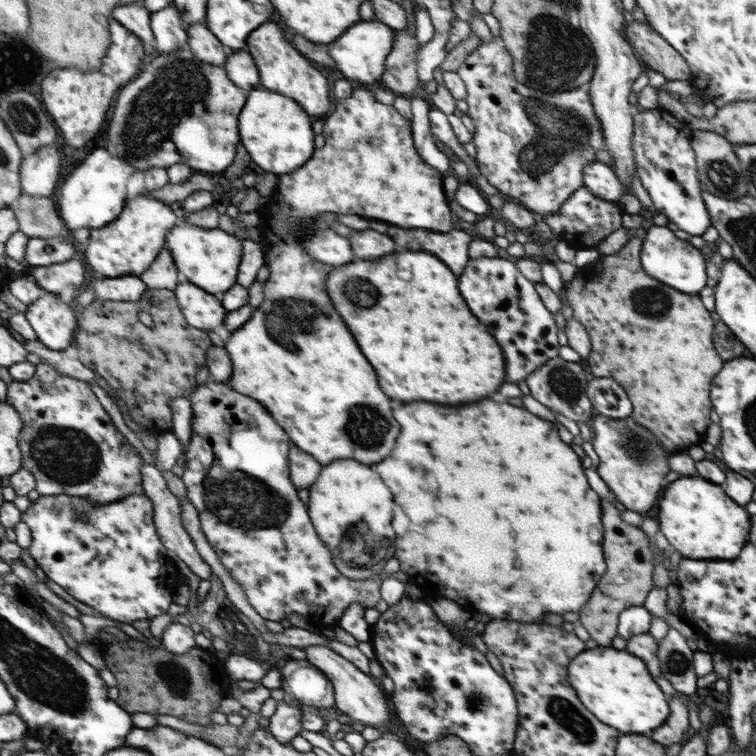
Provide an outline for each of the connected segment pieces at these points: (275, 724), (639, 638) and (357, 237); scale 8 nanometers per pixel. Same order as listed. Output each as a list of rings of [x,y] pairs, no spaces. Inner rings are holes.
[[[279,701],[273,715],[269,717],[269,725],[266,729],[280,742],[289,742],[302,729],[301,715],[302,710],[299,706]]]
[[[647,632],[629,637],[624,650],[631,652],[633,656],[641,656],[641,660],[645,660],[645,664],[649,664],[649,672],[653,672],[653,680],[657,680],[657,684],[661,684],[661,688],[665,688],[665,694],[675,694],[675,690],[669,686],[669,682],[659,672],[658,648],[655,639]]]
[[[370,228],[354,231],[349,236],[348,242],[354,258],[365,260],[365,258],[375,258],[393,252],[393,242],[387,236]]]

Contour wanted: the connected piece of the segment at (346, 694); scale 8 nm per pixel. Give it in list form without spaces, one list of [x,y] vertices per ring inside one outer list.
[[[311,645],[305,646],[305,648],[299,648],[305,653],[305,658],[315,668],[317,668],[324,678],[331,683],[333,688],[334,706],[346,714],[351,719],[355,718],[359,722],[363,722],[363,725],[367,725],[373,728],[385,728],[389,730],[391,726],[391,708],[385,700],[385,694],[381,692],[381,688],[373,682],[373,679],[360,672],[351,662],[345,660],[339,653],[333,652],[332,649],[323,645]]]

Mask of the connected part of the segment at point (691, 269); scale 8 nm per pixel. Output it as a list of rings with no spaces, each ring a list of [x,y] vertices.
[[[653,225],[644,233],[640,262],[649,276],[688,295],[697,295],[707,284],[707,263],[700,249],[691,246],[685,239],[675,237],[673,231],[664,226]]]

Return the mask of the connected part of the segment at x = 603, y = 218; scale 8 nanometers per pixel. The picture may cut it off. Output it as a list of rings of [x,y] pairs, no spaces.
[[[585,188],[575,190],[553,214],[545,214],[542,221],[554,232],[560,240],[565,241],[575,250],[579,248],[596,248],[599,241],[606,238],[617,228],[621,228],[622,210],[616,203],[601,200]]]

